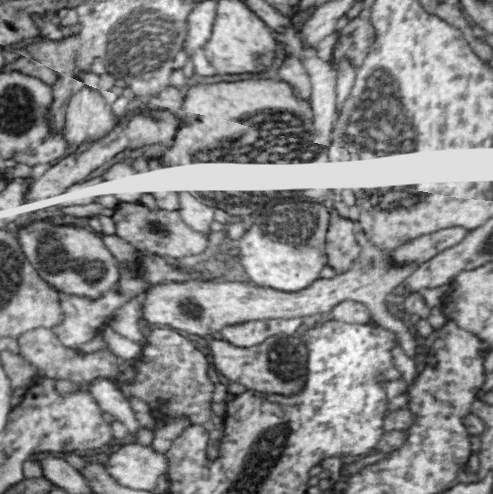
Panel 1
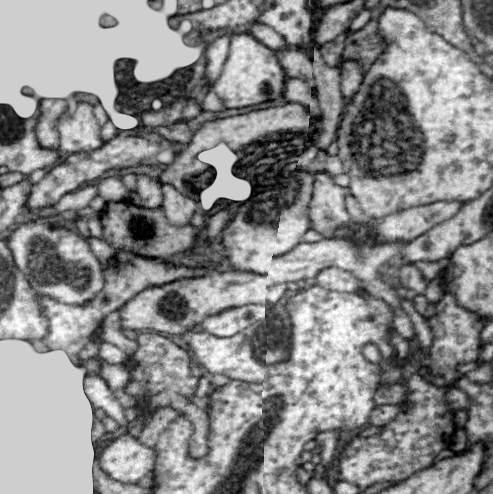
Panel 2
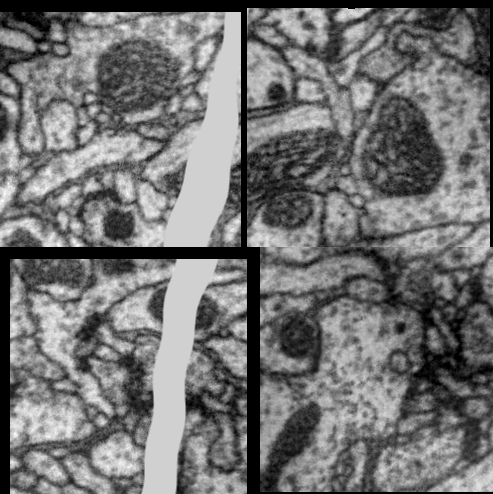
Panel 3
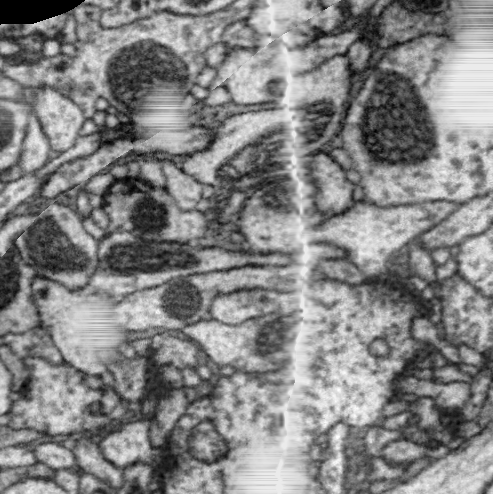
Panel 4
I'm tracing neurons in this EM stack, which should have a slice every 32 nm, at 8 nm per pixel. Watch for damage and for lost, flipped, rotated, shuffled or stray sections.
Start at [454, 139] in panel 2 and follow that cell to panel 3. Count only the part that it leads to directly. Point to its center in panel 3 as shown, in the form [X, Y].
[444, 146]

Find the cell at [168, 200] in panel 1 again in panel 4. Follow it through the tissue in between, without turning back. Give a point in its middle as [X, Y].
[152, 173]

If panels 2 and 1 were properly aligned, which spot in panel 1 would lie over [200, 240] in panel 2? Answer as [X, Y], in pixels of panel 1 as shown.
[218, 246]

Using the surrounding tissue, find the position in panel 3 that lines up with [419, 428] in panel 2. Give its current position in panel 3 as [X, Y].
[441, 437]

